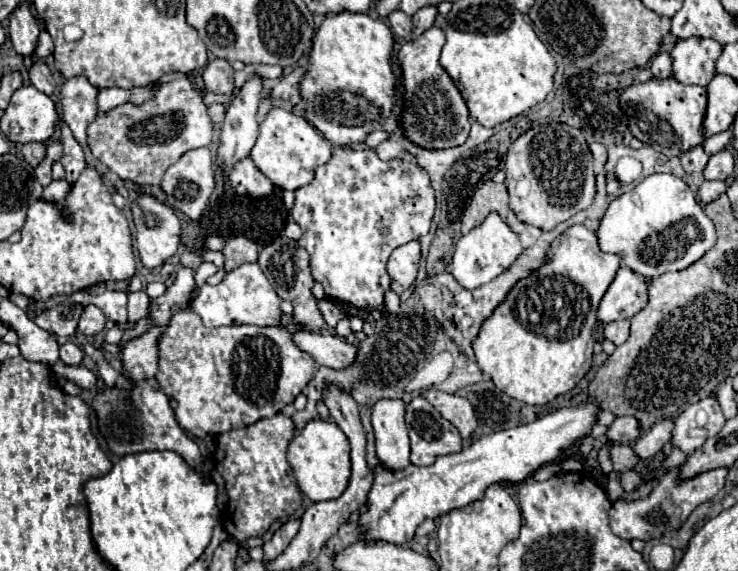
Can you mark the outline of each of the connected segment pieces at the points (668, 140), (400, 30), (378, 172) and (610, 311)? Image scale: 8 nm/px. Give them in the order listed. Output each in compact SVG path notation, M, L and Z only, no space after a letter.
M652 79L648 83L636 83L628 87L620 95L620 107L630 117L630 131L636 139L642 143L652 145L656 151L664 153L666 157L678 157L680 153L686 153L688 149L694 149L696 145L704 143L704 109L708 107L708 93L700 85L684 85L676 79Z
M392 11L392 13L388 15L388 19L390 19L392 31L394 31L400 39L412 41L412 19L410 19L406 13L402 13L402 11Z
M336 145L332 159L316 169L316 177L310 185L296 191L296 201L292 207L292 217L302 229L302 239L298 241L302 249L310 255L310 269L314 281L320 281L326 295L350 303L358 309L382 307L384 293L390 291L390 275L386 263L390 253L428 233L434 215L434 189L428 171L416 163L404 159L382 161L372 149L352 149Z
M620 267L616 279L608 287L606 295L598 307L598 321L610 323L620 319L630 319L642 311L648 303L648 285L646 279L638 273L632 273L628 267Z

